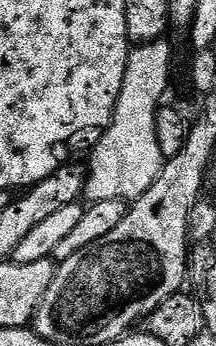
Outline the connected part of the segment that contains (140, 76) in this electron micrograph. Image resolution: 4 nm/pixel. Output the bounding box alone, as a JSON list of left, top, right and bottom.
[86,39,172,203]

